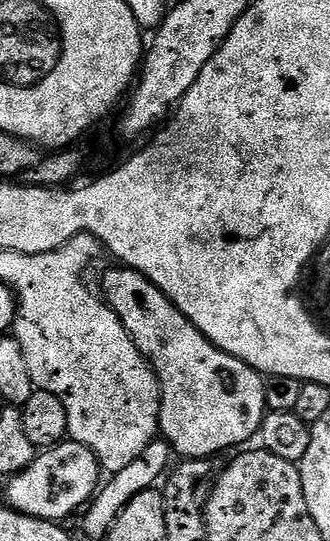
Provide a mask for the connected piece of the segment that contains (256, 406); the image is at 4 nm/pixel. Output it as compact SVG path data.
M115 268L119 269L111 269L104 275L101 296L121 319L127 334L155 370L161 395L159 432L162 440L183 459L211 459L216 456L214 453L223 453L234 445L246 446L246 441L258 434L263 418L269 412L265 403L264 378L241 359L216 347L145 275L141 275L136 269Z

